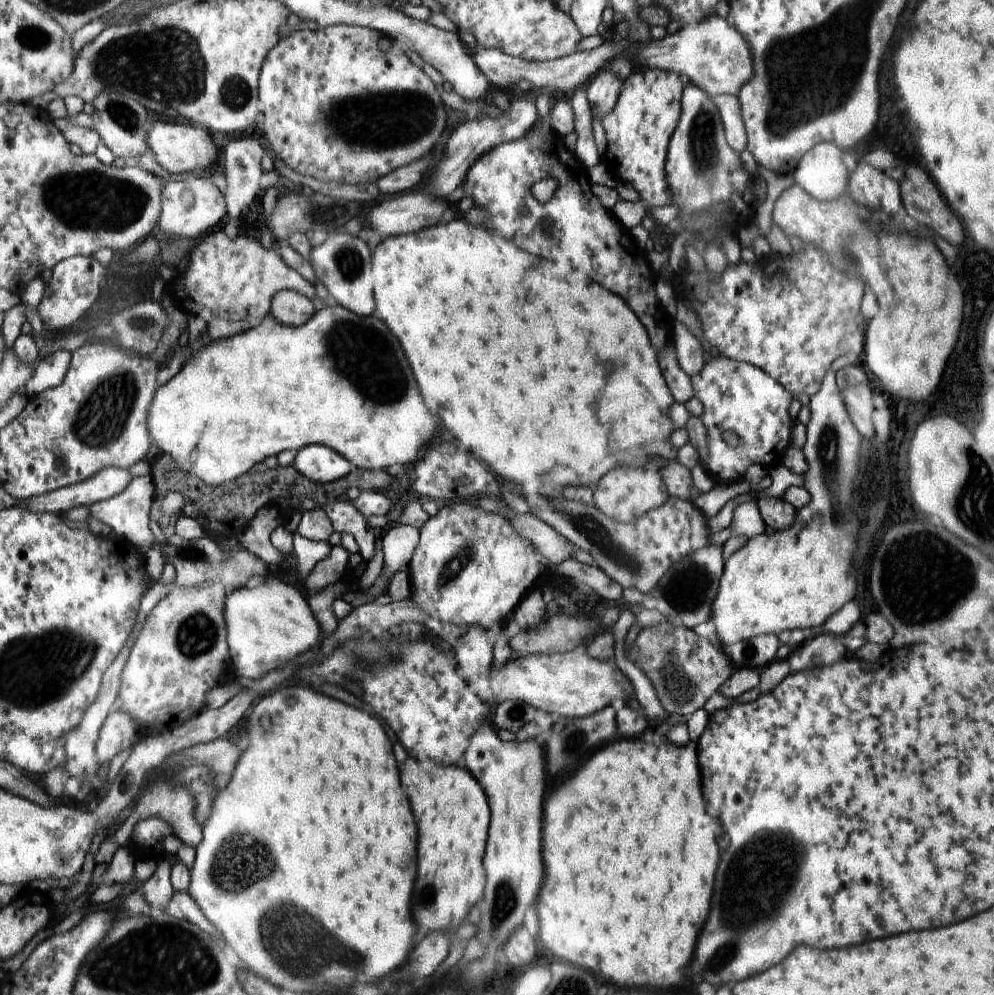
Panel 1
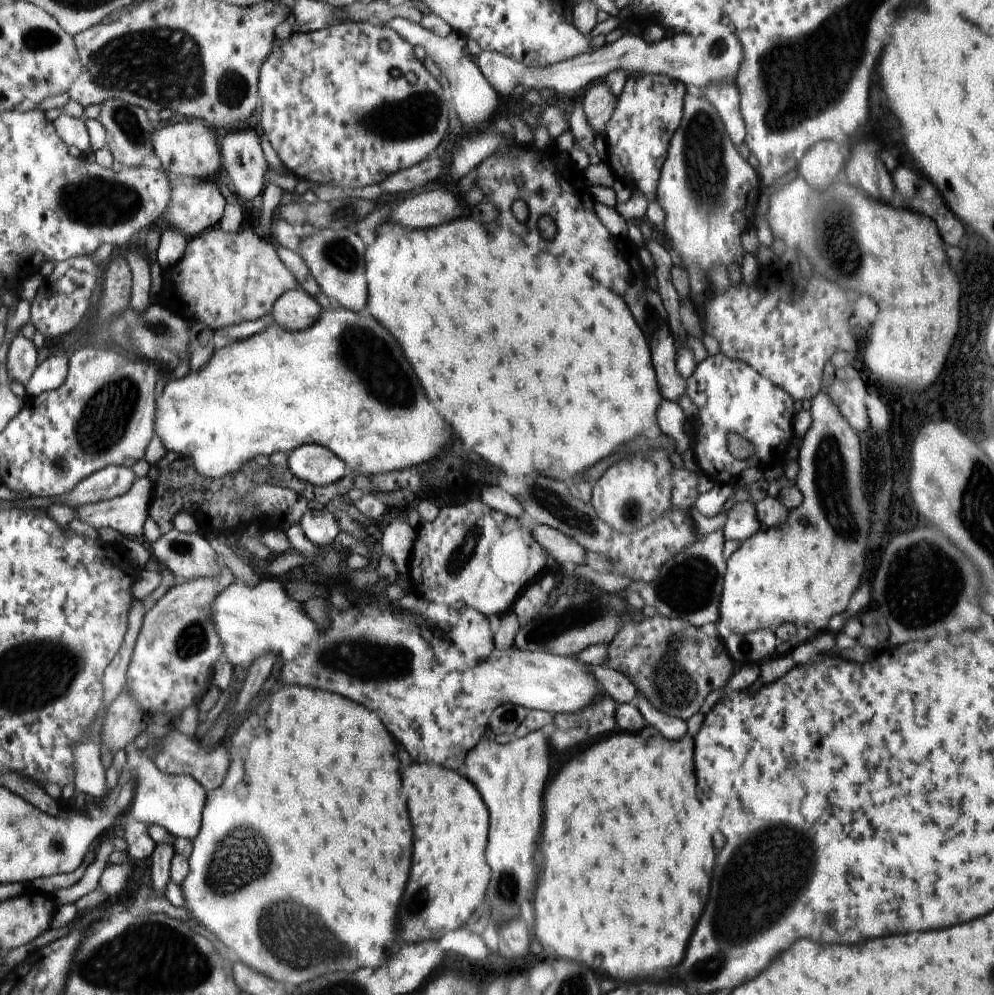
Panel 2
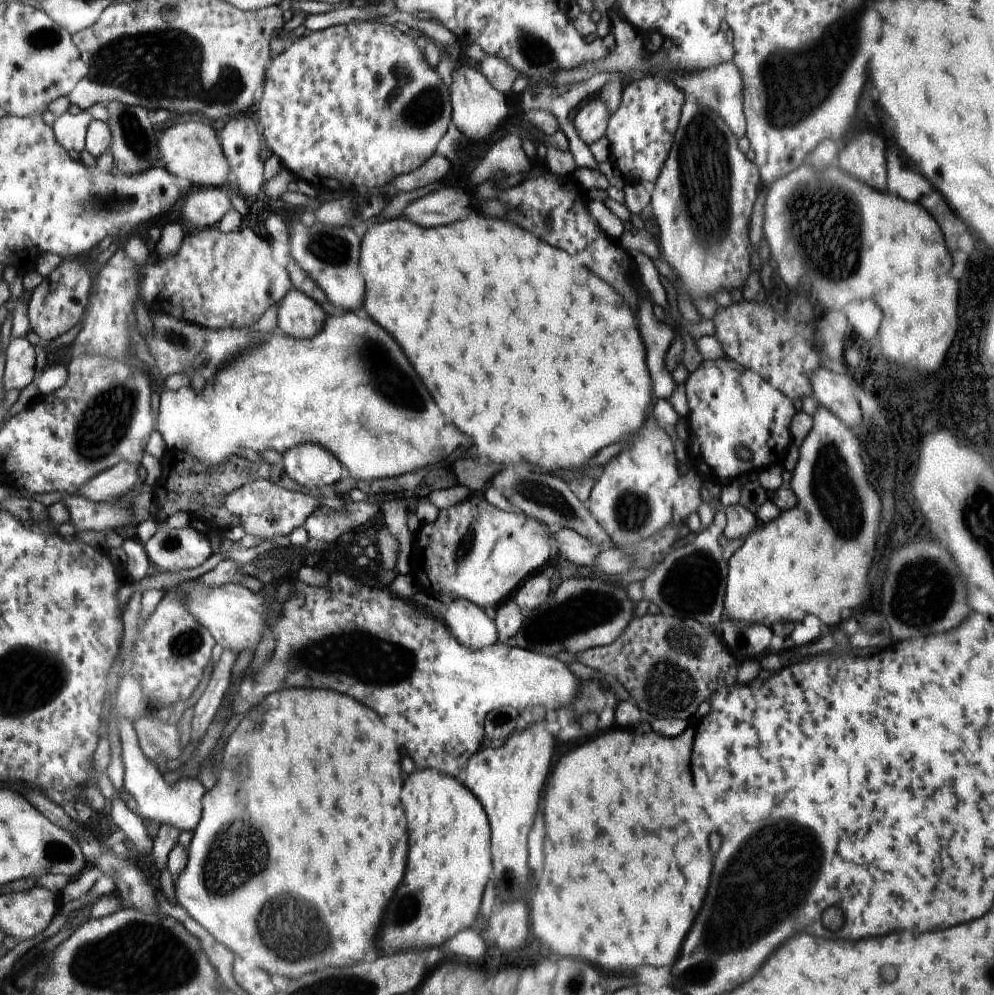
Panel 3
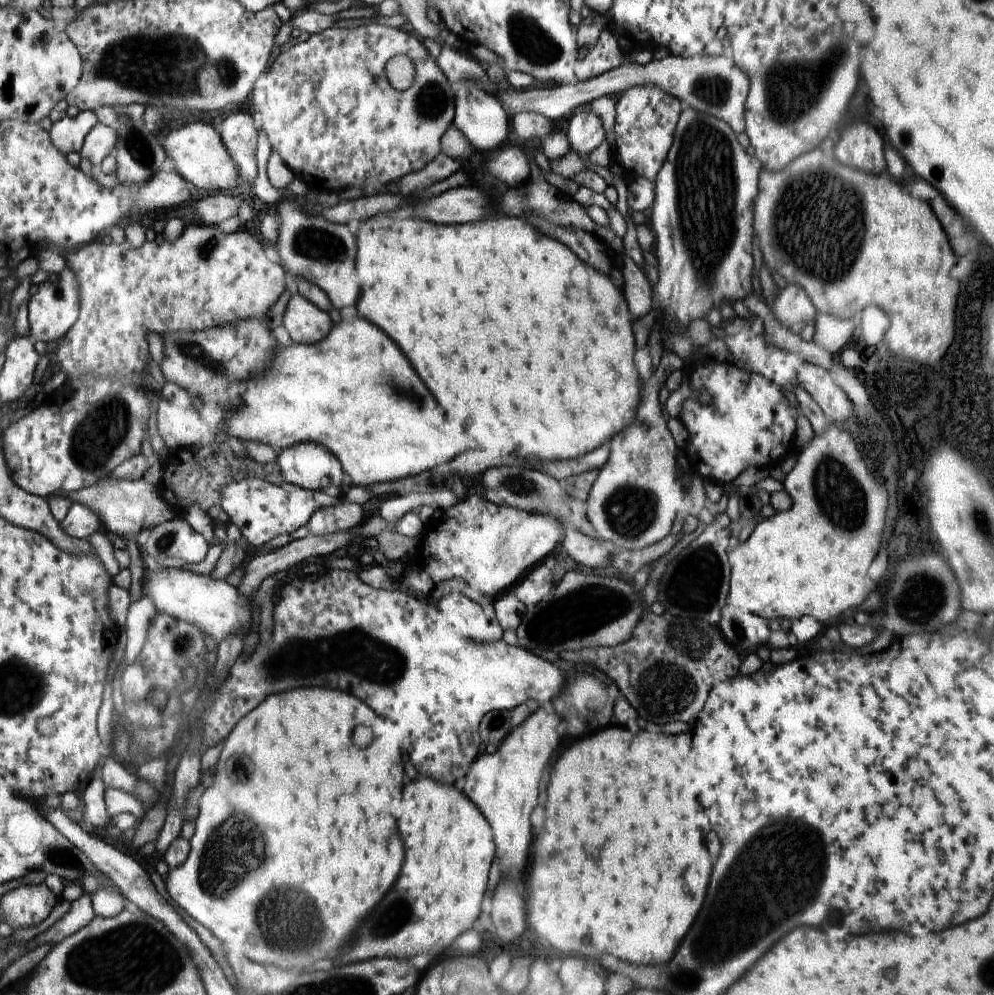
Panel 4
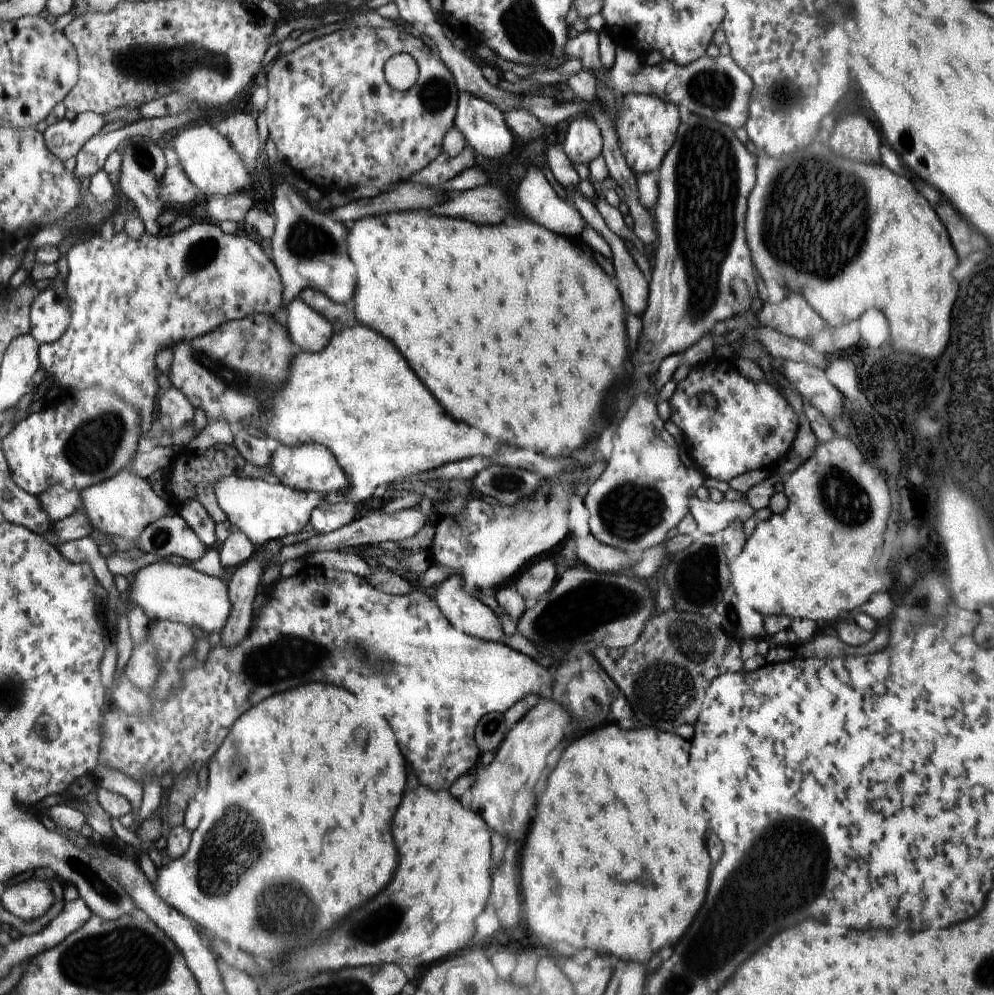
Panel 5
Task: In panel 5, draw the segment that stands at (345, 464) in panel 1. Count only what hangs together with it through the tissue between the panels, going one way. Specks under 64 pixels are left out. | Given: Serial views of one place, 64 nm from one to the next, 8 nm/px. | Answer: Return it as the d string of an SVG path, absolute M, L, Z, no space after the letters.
M279 444L272 454L272 461L268 464L272 468L272 474L280 478L284 485L300 491L314 491L324 494L335 490L342 493L349 488L349 480L340 469L334 454L326 446L318 444L304 444L304 446L285 446Z

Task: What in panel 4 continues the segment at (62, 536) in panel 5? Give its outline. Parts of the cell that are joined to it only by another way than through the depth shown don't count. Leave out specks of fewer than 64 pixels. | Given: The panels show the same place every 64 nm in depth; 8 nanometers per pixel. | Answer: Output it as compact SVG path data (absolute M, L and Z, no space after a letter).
M71 502L69 513L60 524L66 535L76 539L84 539L98 531L104 531L101 517L90 506L76 502Z

